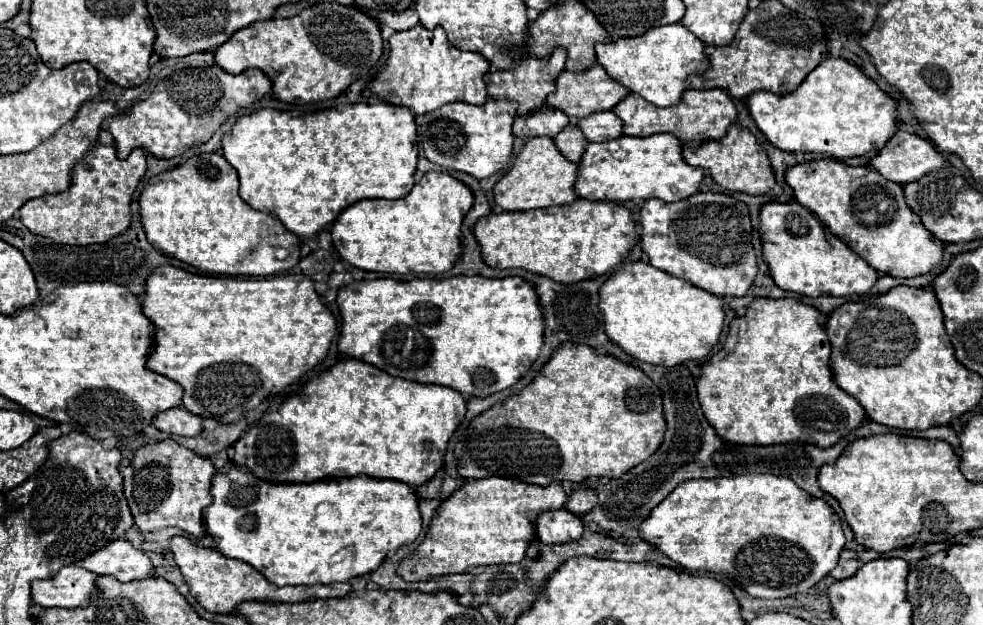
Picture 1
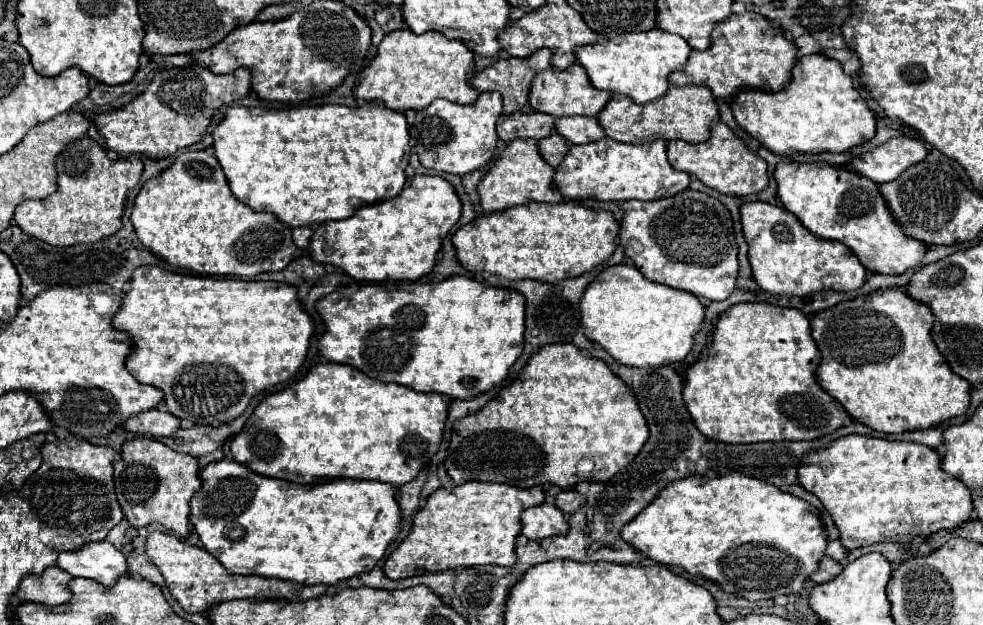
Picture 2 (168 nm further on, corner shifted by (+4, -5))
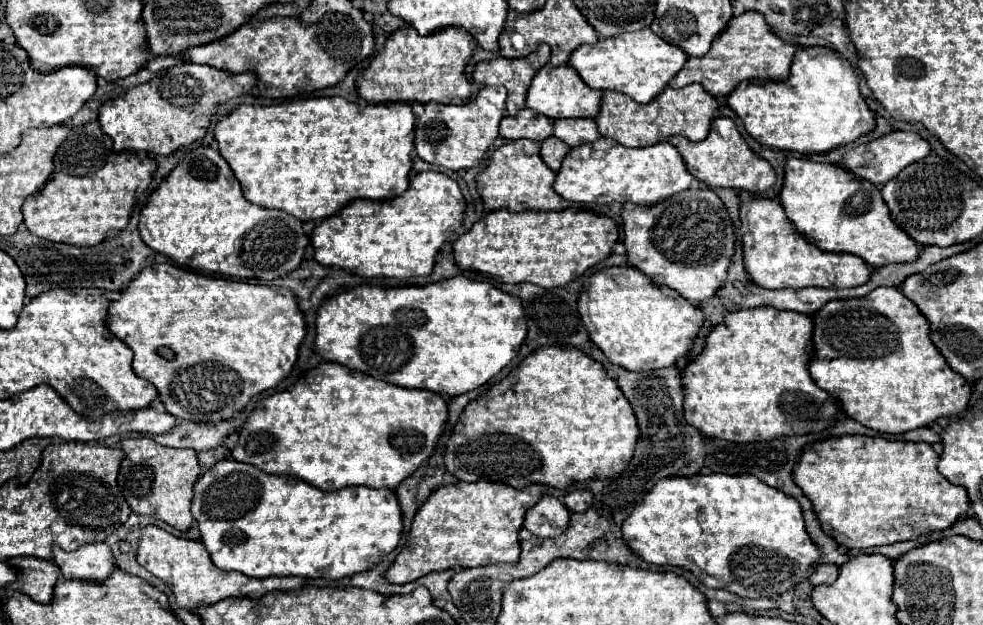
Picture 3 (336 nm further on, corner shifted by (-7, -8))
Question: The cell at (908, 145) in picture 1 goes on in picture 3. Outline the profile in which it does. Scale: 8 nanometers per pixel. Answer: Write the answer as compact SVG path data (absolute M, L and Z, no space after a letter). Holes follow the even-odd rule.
M893 131L889 135L883 135L879 139L873 139L869 141L867 145L859 145L855 149L851 149L845 157L843 157L843 163L845 167L855 173L857 177L861 179L867 179L875 185L883 185L887 181L891 181L899 171L903 171L907 165L927 157L931 153L931 147L929 143L917 135L917 133L911 133L911 131Z

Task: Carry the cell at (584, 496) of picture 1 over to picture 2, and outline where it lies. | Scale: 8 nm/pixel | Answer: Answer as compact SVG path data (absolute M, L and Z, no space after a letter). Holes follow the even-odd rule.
M564 490L556 496L556 506L564 512L564 514L572 514L576 512L580 506L584 506L586 498L582 494L578 494L576 490Z

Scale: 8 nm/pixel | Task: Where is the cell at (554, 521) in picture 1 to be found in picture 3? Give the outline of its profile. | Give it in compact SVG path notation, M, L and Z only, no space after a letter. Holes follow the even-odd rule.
M543 495L541 501L527 511L523 527L537 537L557 537L569 527L569 517L571 513L559 499Z

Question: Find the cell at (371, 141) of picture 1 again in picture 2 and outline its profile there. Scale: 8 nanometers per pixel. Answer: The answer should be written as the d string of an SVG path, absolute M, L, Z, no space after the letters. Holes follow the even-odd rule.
M380 100L366 102L362 108L348 108L340 104L288 108L230 106L212 136L214 154L226 174L232 194L252 210L276 214L292 228L344 220L364 204L398 196L406 182L404 168L410 160L406 116L402 112L388 110Z

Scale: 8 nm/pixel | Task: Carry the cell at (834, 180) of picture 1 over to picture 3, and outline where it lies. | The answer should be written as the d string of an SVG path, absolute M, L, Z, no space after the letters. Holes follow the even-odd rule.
M789 157L779 197L795 227L823 251L859 255L873 269L915 263L919 259L921 247L895 225L879 187L855 177L839 165Z

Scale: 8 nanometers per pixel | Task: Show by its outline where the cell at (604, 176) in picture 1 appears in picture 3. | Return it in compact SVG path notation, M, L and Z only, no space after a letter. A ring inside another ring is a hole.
M599 139L589 145L573 147L561 169L557 171L557 179L553 189L567 201L575 203L641 203L641 205L657 205L667 197L681 193L691 187L693 175L685 169L683 157L669 143L657 143L653 147L631 149L615 143L613 139Z

